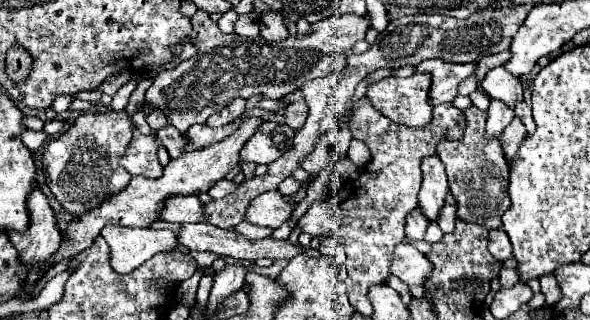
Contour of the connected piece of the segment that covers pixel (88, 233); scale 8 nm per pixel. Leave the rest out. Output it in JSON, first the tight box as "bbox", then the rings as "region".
{"bbox":[48,117,262,267],"region":[[[250,117],[248,121],[244,121],[238,131],[234,131],[230,137],[226,137],[224,141],[204,147],[204,149],[196,149],[190,153],[182,153],[178,159],[172,159],[166,167],[164,167],[164,175],[160,179],[146,179],[146,177],[132,177],[132,181],[128,183],[128,187],[110,197],[108,201],[104,201],[100,207],[84,213],[82,217],[78,217],[76,221],[72,221],[62,237],[62,245],[58,249],[58,253],[50,259],[48,267],[66,259],[66,257],[74,257],[80,251],[88,249],[94,241],[94,237],[100,235],[100,229],[104,225],[108,225],[110,221],[116,225],[124,225],[124,227],[150,227],[154,221],[160,219],[162,211],[164,211],[164,201],[168,197],[176,197],[176,195],[198,195],[198,193],[208,193],[210,187],[224,179],[226,173],[230,169],[234,169],[238,165],[238,151],[242,149],[242,145],[252,137],[252,133],[256,131],[256,127],[262,125],[262,119]]]}

